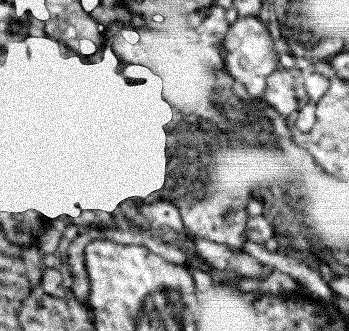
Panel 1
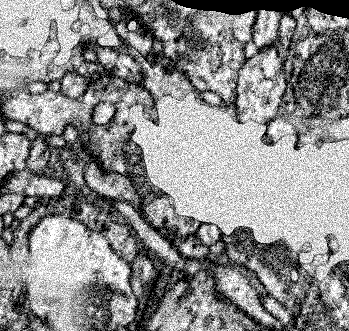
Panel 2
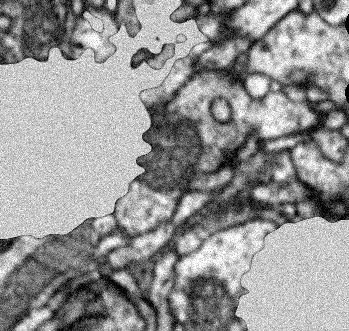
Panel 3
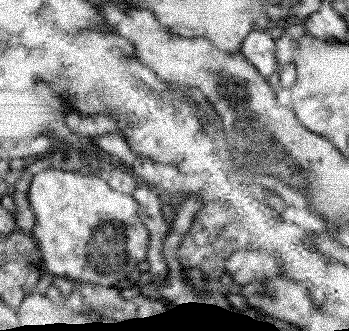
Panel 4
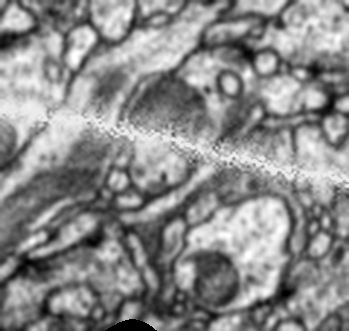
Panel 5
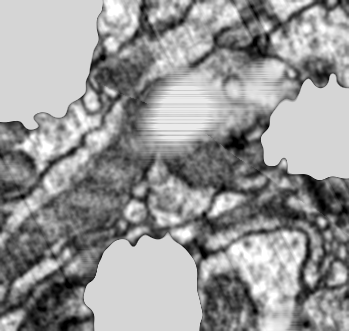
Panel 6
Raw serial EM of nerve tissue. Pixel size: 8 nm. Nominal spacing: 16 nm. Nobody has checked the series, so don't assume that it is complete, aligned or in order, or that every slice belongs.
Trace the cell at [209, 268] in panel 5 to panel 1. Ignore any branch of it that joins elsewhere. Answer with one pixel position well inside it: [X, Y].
[141, 304]

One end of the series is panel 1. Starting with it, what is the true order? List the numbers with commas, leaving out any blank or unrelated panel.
1, 6, 3, 4, 5, 2

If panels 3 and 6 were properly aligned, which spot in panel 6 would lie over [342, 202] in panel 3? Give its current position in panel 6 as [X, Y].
[342, 197]

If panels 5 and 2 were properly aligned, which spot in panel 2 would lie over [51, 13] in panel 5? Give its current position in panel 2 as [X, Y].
[317, 115]

